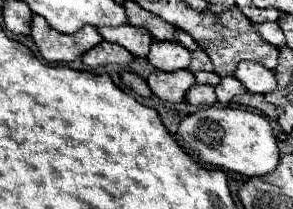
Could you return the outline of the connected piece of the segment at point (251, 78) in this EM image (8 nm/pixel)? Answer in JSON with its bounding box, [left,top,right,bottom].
[235,60,277,94]

